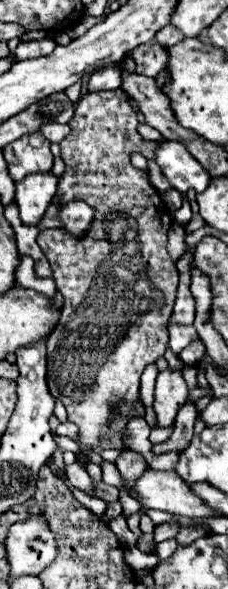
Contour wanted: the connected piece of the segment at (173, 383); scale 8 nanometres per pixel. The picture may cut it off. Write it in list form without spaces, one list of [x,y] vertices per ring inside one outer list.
[[[167,368],[165,372],[159,372],[157,376],[157,386],[155,386],[155,428],[173,428],[175,416],[179,412],[179,408],[185,404],[189,396],[187,384],[181,376],[181,372],[173,372],[171,368]]]

